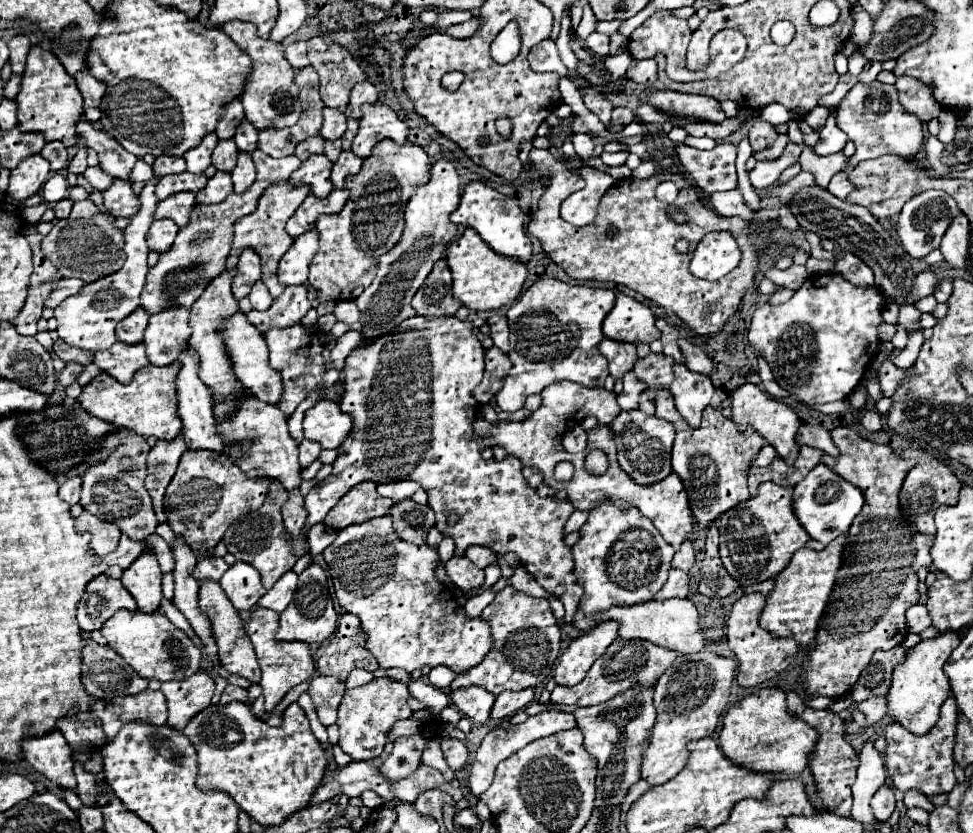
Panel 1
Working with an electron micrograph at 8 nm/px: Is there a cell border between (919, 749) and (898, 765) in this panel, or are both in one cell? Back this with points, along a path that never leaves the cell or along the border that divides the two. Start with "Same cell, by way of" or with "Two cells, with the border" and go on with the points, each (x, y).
Same cell, by way of (916, 758)

